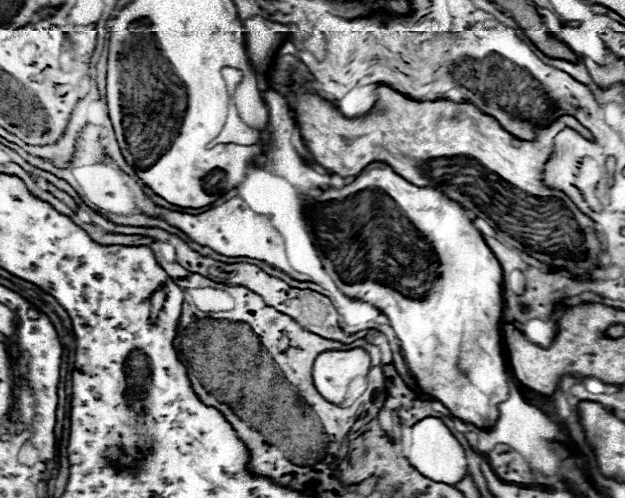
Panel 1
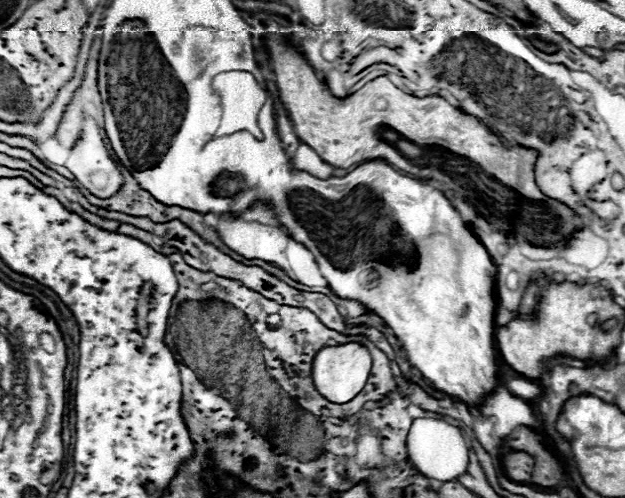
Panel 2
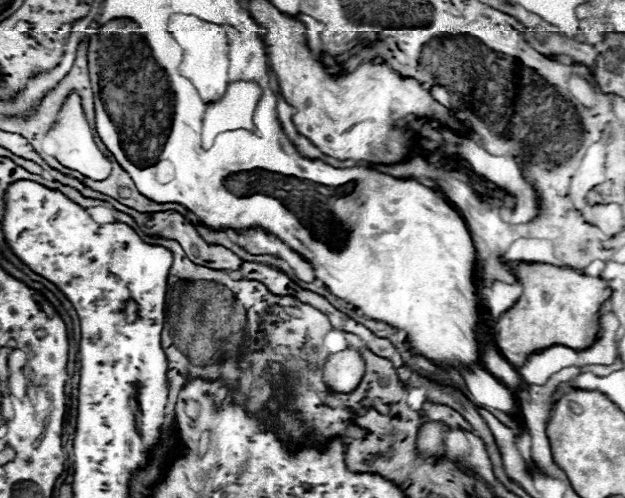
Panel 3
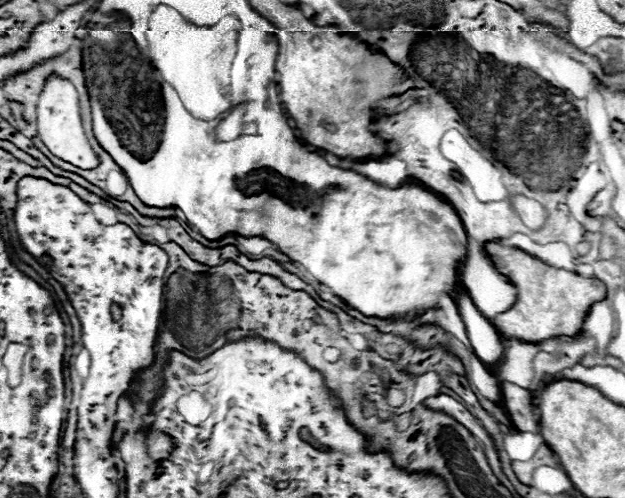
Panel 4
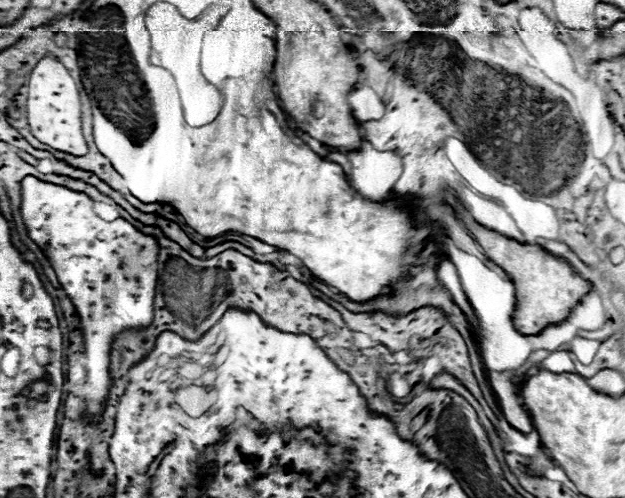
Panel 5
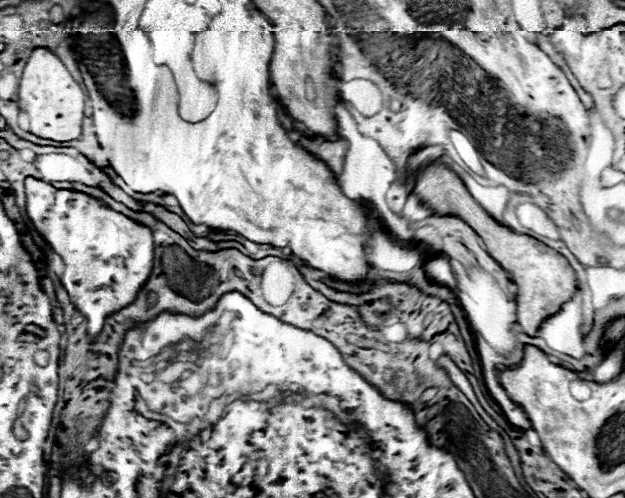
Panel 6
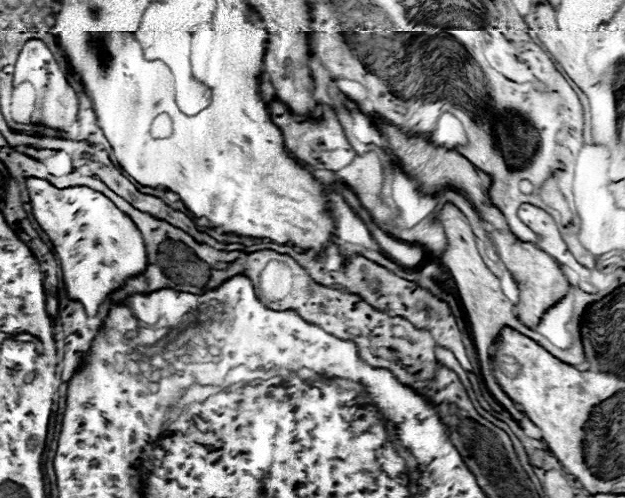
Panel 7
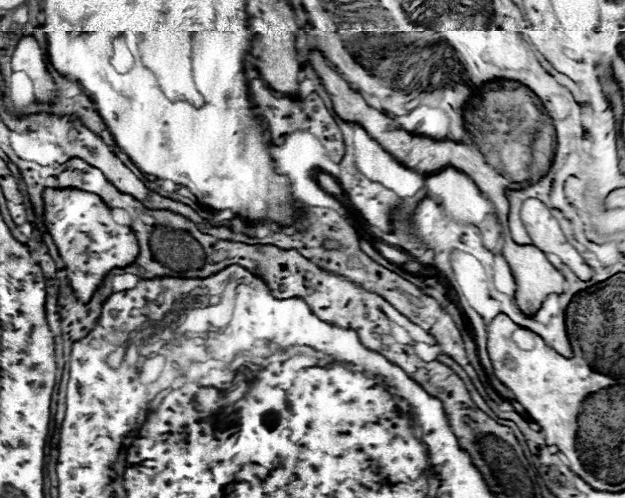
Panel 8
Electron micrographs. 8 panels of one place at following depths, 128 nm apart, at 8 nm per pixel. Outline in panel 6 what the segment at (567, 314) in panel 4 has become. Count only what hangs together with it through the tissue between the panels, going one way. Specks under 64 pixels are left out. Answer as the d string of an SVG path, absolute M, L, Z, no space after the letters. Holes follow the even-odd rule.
M432 162L426 170L420 172L416 184L414 184L414 192L420 196L420 200L424 200L424 204L428 204L430 208L434 208L436 214L440 216L458 216L460 220L464 220L486 244L488 254L504 268L508 270L512 276L510 280L516 282L518 286L518 318L516 322L524 328L524 334L534 336L536 330L540 328L540 324L556 314L564 302L572 300L576 288L578 288L578 280L576 280L576 272L570 268L568 260L564 256L560 256L558 252L554 252L552 248L548 248L546 244L524 236L524 234L516 234L500 224L496 224L470 196L470 192L466 190L466 186L462 184L460 178L456 178L456 174L452 170L448 170L442 164Z

